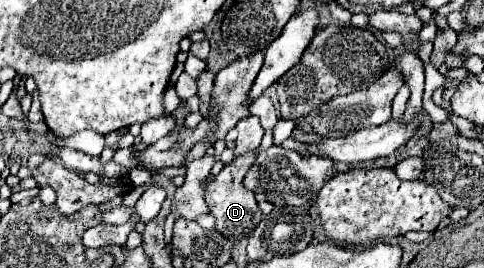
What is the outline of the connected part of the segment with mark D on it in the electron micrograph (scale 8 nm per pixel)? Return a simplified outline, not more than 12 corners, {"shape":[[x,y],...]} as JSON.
{"shape":[[249,152],[213,177],[205,190],[215,228],[229,240],[261,222],[243,178]]}

